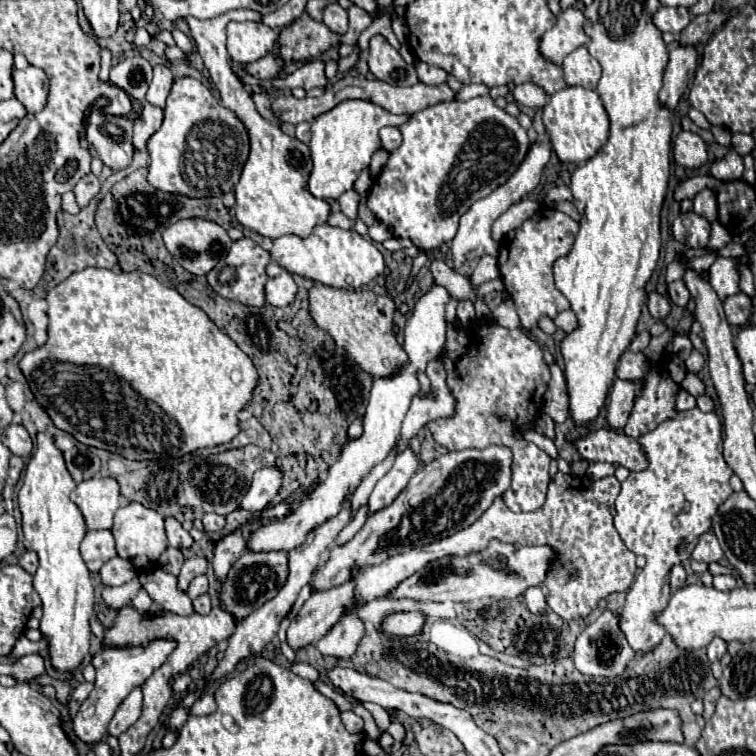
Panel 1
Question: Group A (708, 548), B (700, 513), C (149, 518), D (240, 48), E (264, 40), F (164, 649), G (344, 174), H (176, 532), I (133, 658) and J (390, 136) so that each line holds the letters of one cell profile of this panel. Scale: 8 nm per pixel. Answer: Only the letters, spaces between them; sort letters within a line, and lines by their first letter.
A
B
C
D E
F I
G
H
J

